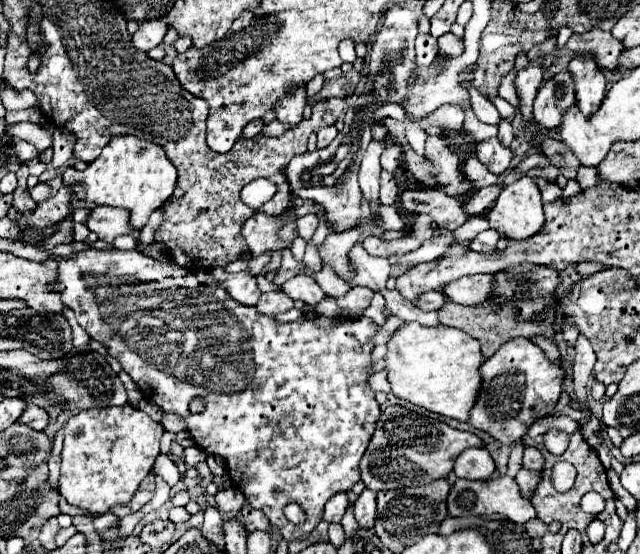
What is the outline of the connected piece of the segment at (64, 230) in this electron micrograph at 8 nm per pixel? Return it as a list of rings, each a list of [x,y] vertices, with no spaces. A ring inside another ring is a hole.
[[[65,218],[63,222],[61,222],[61,226],[59,226],[59,232],[55,234],[55,236],[51,236],[51,238],[47,238],[45,242],[41,242],[41,246],[43,248],[53,248],[55,244],[61,244],[61,242],[71,242],[71,226],[73,226],[73,220],[71,218]]]

